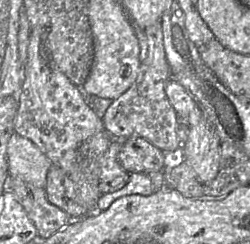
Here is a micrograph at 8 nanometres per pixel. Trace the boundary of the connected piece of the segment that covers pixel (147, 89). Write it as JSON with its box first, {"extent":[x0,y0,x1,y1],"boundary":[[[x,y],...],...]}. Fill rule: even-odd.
{"extent":[103,24,189,152],"boundary":[[[160,24],[143,29],[148,43],[148,55],[142,61],[134,84],[118,98],[103,114],[105,129],[112,137],[122,140],[131,136],[147,139],[159,149],[172,152],[184,149],[189,125],[181,125],[177,112],[166,95],[167,82],[173,78],[172,69],[167,61]]]}

